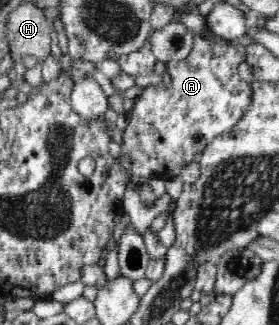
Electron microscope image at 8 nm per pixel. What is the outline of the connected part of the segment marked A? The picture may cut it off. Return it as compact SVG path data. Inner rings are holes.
M205 22L204 30L193 34L192 48L188 56L169 60L160 84L146 87L144 92L135 98L134 108L128 114L128 126L121 134L120 155L115 158L123 172L128 176L158 178L165 181L179 176L184 166L190 162L199 163L204 146L220 134L238 126L250 106L253 96L251 83L242 80L238 74L238 66L242 62L247 62L245 46L232 47L230 42L222 38L222 35L214 33L209 23Z

